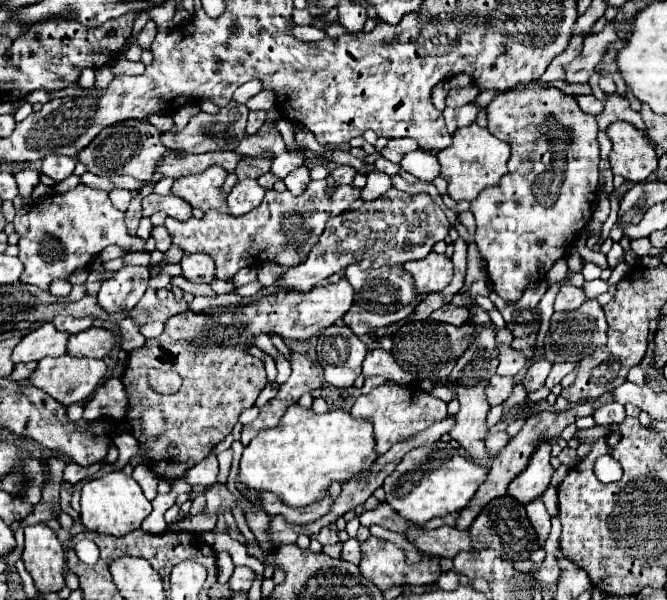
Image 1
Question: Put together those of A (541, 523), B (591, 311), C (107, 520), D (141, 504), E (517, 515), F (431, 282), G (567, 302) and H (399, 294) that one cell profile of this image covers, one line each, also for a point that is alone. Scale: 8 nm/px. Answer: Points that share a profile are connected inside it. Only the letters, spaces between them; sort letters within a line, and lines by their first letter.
A
B
C D
E
F
G
H

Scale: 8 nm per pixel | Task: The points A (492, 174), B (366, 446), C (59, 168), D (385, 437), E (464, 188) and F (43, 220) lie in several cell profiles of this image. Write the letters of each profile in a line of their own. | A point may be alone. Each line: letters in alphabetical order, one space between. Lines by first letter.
A E
B
C
D
F

